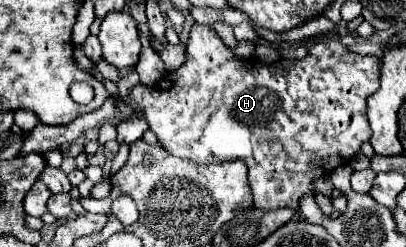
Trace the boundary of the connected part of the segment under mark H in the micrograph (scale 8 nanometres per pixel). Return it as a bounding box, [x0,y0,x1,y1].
[16,24,380,210]

